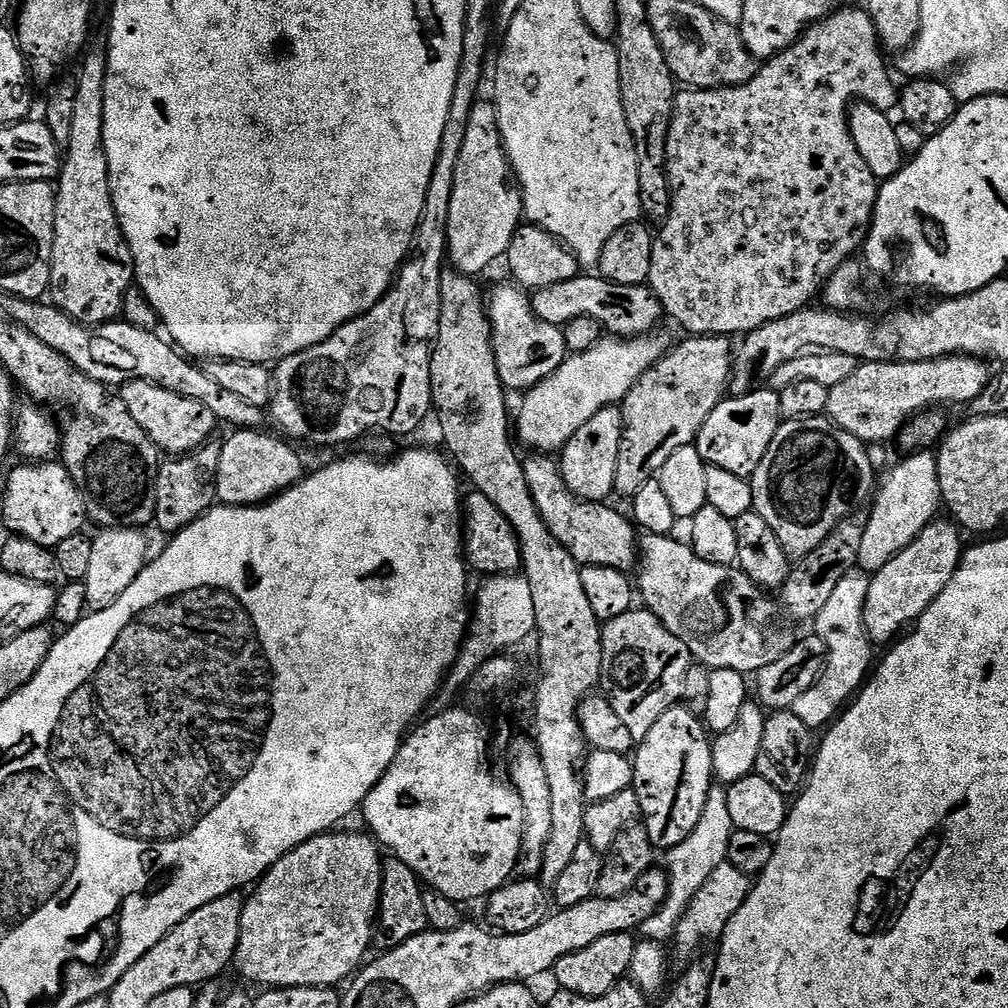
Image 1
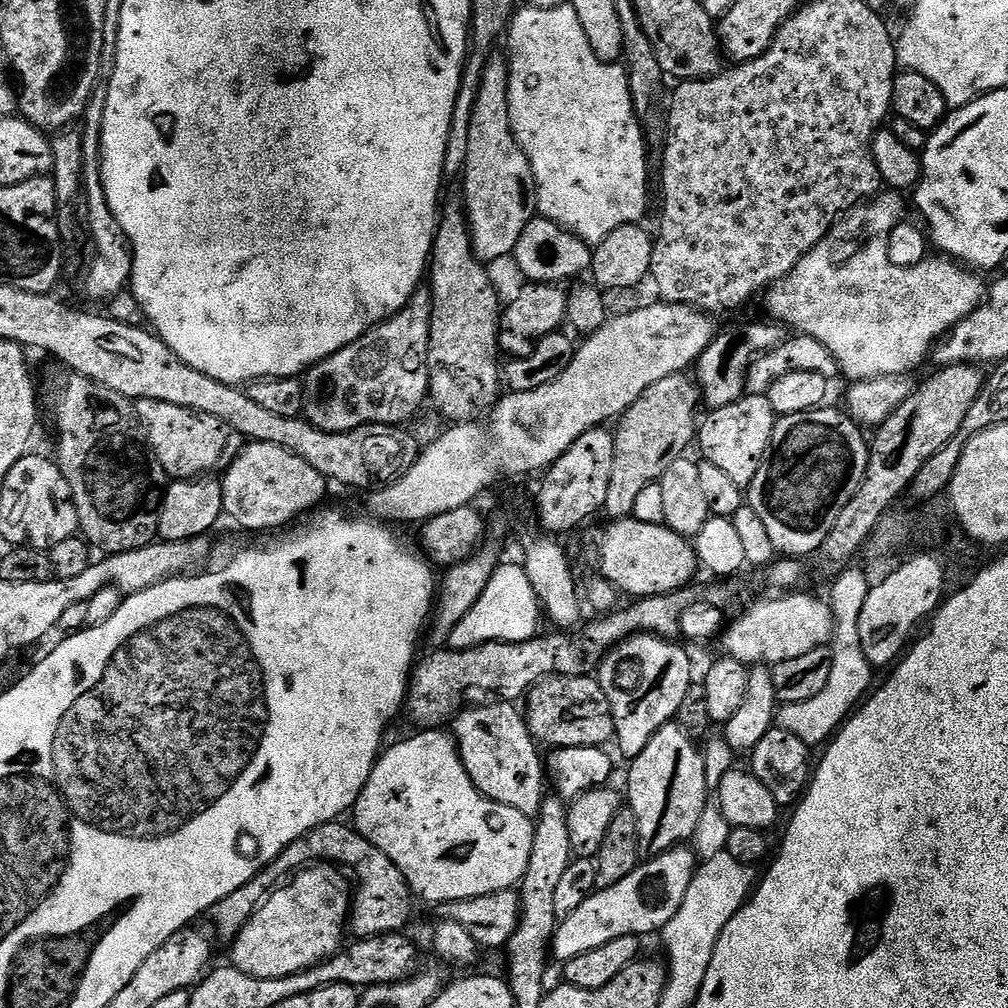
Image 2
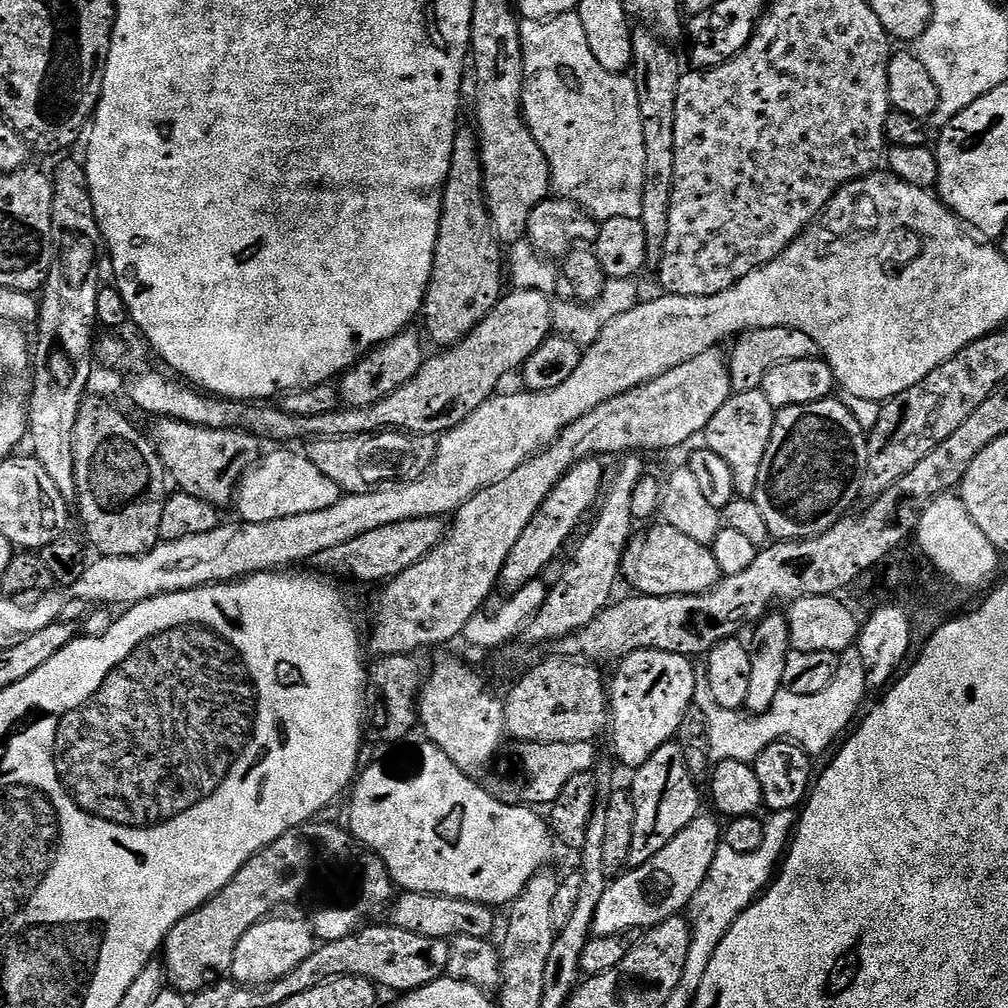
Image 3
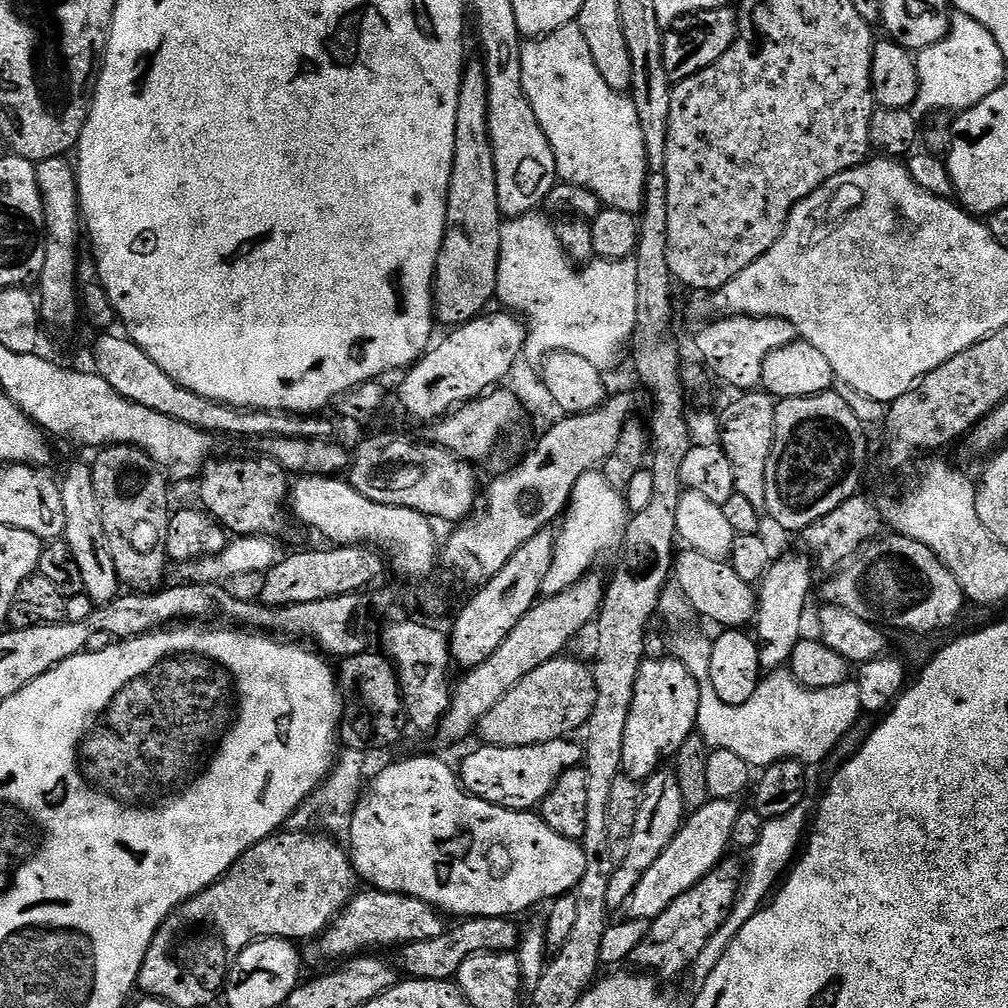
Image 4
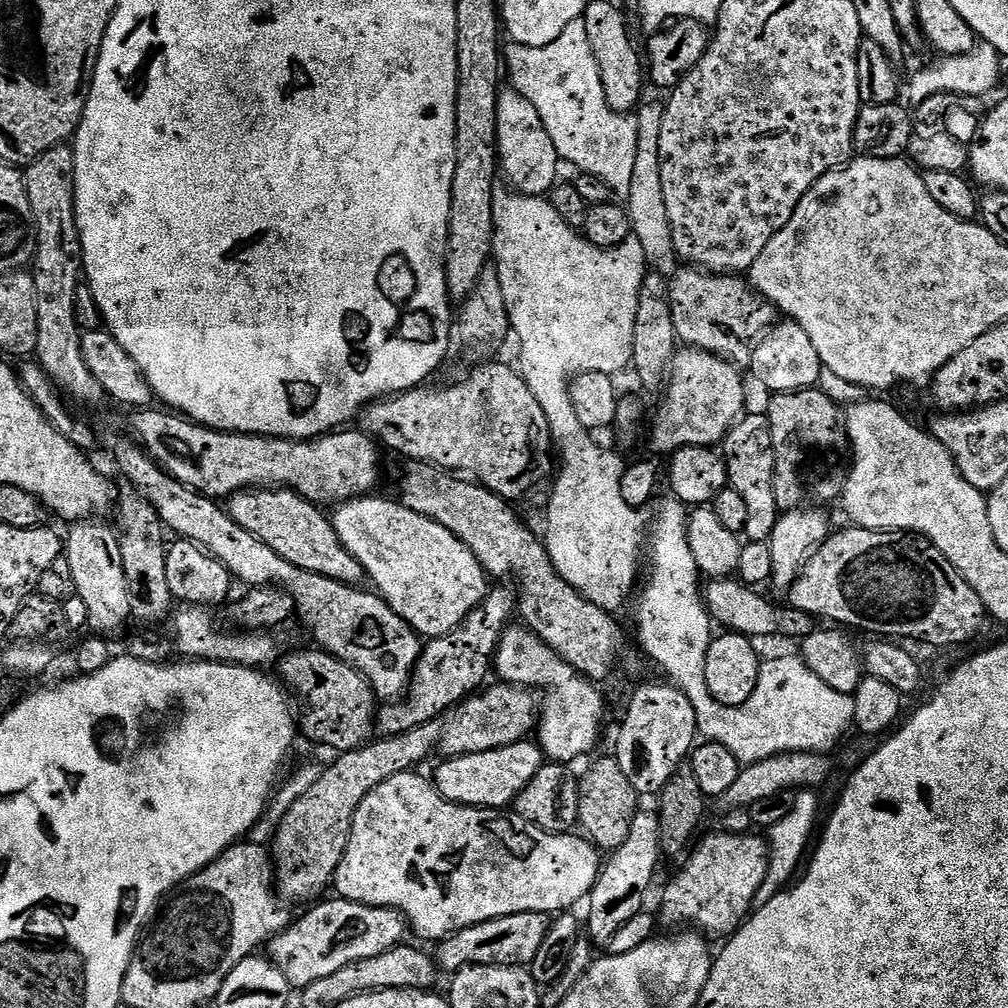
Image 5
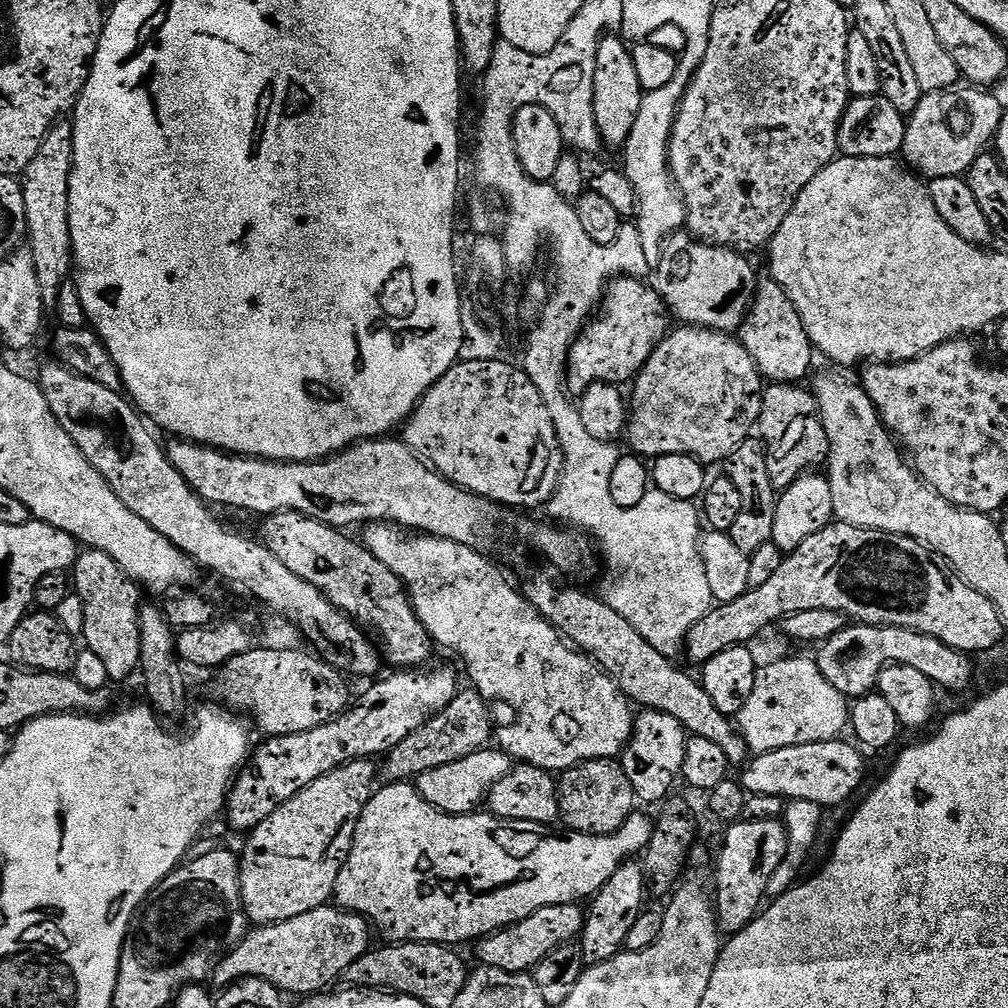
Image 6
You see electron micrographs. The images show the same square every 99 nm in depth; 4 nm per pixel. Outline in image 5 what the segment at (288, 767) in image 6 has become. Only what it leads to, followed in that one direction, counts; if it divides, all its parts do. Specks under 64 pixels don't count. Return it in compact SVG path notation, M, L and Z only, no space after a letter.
M508 586L493 587L459 628L452 629L445 636L431 637L423 645L420 660L412 672L412 683L408 685L402 702L388 702L379 709L378 732L381 737L402 734L414 730L414 726L440 720L443 712L451 713L465 697L485 683L483 680L494 668L500 637L508 631L518 612L517 593L511 587L504 587Z

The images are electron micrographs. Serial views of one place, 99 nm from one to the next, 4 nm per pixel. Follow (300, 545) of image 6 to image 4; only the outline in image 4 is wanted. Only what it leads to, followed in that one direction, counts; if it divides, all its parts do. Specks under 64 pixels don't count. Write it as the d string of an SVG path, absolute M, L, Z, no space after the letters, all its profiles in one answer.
M259 454L260 456L236 456L233 460L219 460L213 458L204 465L203 472L198 477L198 485L200 484L200 500L203 511L207 512L209 516L214 517L217 522L224 527L224 531L231 534L233 537L237 536L272 536L280 532L284 528L284 512L286 516L286 505L290 500L290 476L284 471L284 467L278 462L274 462L266 454Z

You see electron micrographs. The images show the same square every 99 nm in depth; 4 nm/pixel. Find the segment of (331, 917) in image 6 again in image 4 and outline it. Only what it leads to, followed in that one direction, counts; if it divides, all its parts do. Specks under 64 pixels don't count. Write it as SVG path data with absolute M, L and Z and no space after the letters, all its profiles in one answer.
M360 890L353 896L352 901L337 914L327 930L320 933L314 947L322 959L343 962L349 958L378 950L374 948L396 950L406 944L438 938L446 930L444 920L445 917L437 908L418 898L410 898L406 894L394 894L393 892Z

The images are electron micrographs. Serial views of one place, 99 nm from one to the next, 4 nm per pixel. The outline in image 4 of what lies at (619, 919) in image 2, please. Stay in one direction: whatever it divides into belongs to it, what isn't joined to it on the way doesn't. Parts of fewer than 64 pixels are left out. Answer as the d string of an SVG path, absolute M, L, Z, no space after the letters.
M709 799L708 803L695 809L683 821L676 836L670 842L662 854L657 858L642 880L638 882L628 898L626 912L634 920L655 920L674 898L682 898L686 890L690 890L697 882L715 869L716 865L725 859L732 843L732 827L742 810L739 799L735 800L714 800Z

